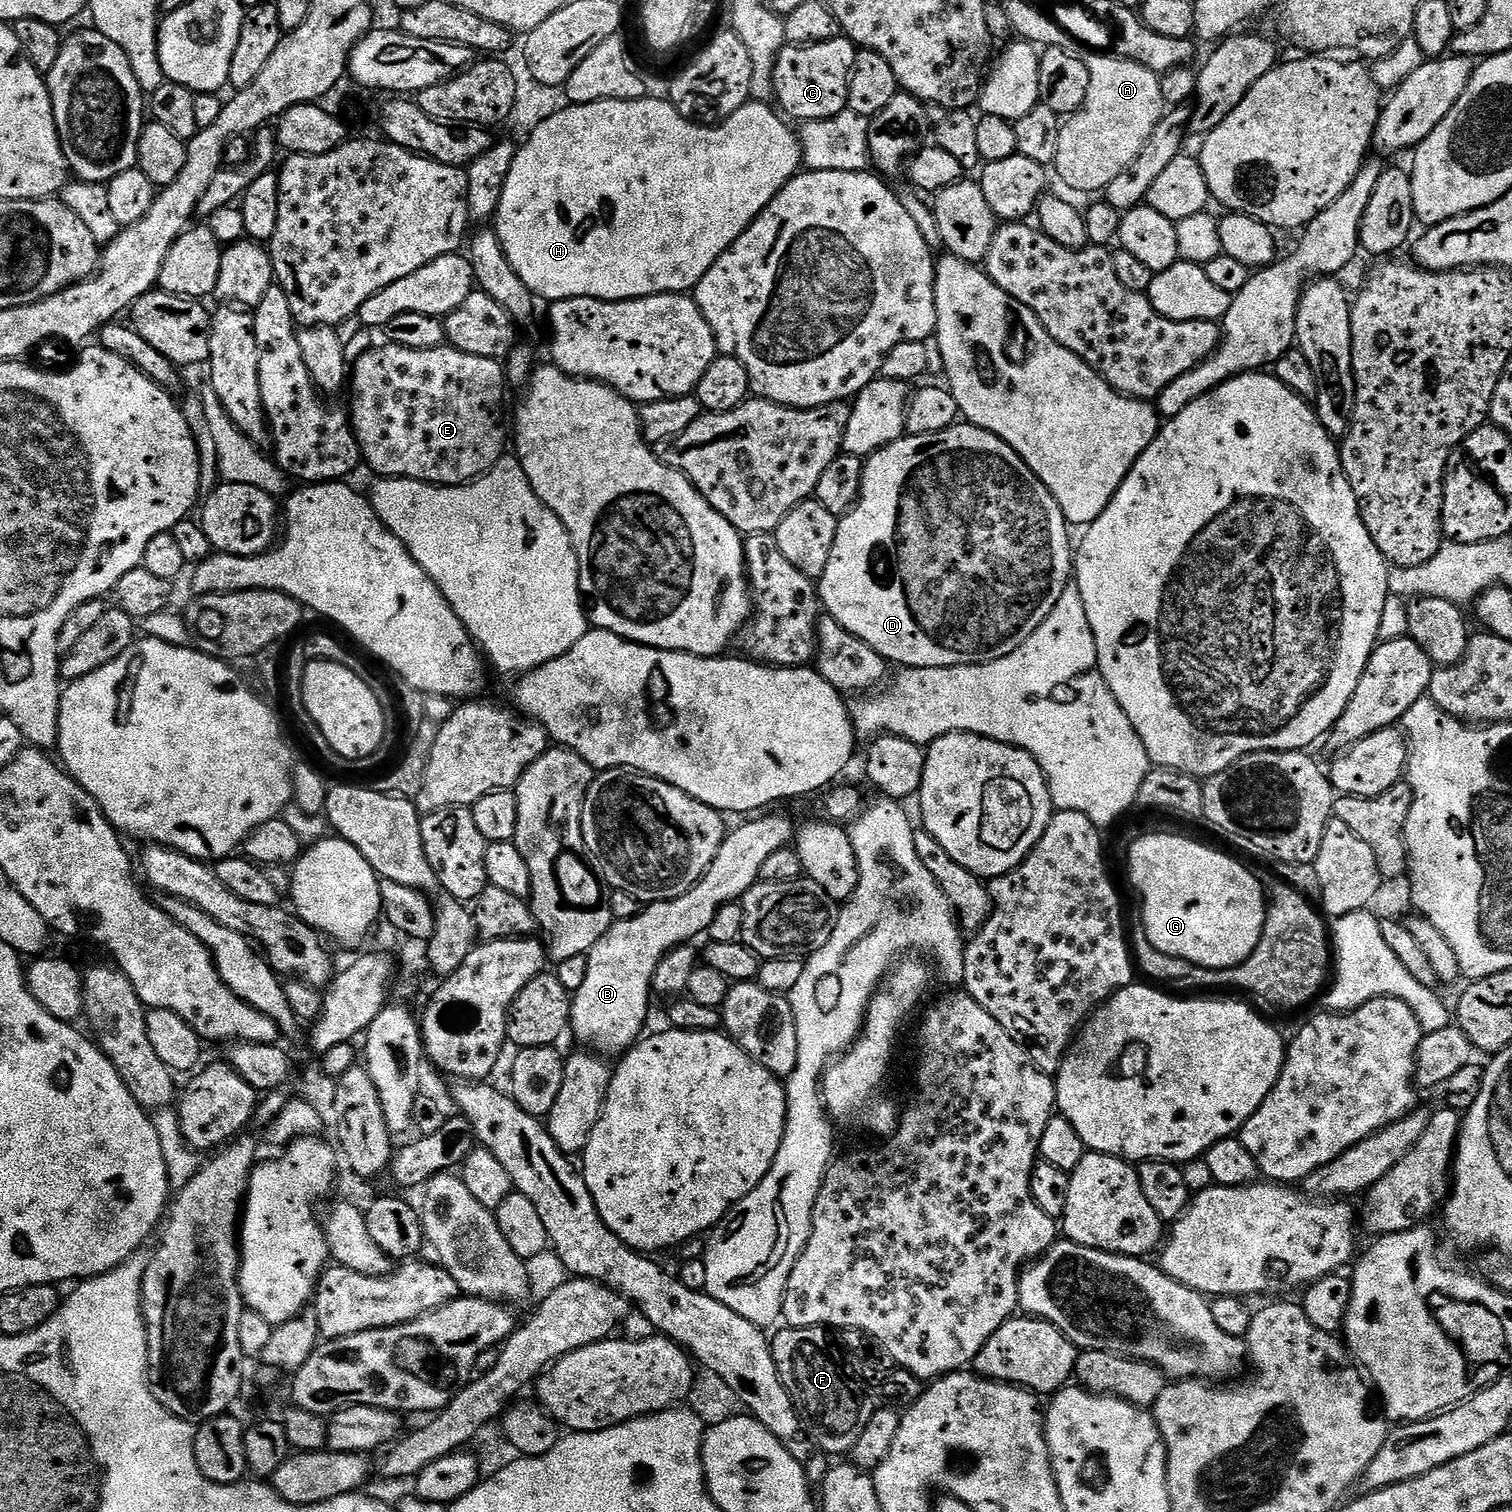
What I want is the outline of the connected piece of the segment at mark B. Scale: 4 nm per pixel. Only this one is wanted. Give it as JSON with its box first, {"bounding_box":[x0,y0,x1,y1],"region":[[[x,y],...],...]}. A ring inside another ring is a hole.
{"bounding_box":[570,814,794,1058],"region":[[[760,814],[755,818],[748,818],[745,824],[740,824],[736,829],[729,831],[722,846],[718,850],[718,854],[714,854],[714,862],[704,871],[704,877],[694,885],[686,894],[682,894],[673,900],[657,900],[655,904],[649,904],[641,907],[640,913],[636,917],[626,918],[625,920],[617,920],[608,927],[606,934],[602,934],[602,938],[598,938],[598,942],[594,945],[589,952],[586,953],[588,958],[588,965],[586,966],[586,982],[582,982],[582,986],[578,986],[578,990],[572,998],[572,1018],[570,1021],[571,1035],[576,1035],[581,1040],[581,1045],[589,1046],[593,1051],[599,1052],[606,1058],[613,1058],[612,1056],[619,1057],[621,1054],[628,1051],[633,1044],[641,1039],[642,1033],[645,1031],[644,1023],[648,1020],[648,1003],[654,1000],[654,993],[652,991],[652,979],[654,978],[654,970],[658,970],[658,962],[662,962],[662,958],[670,950],[679,947],[681,944],[687,944],[695,941],[695,936],[703,937],[707,933],[710,922],[714,922],[714,914],[718,914],[718,910],[722,910],[722,906],[727,904],[737,903],[753,886],[760,880],[760,871],[766,858],[770,858],[770,854],[774,854],[774,850],[782,850],[789,847],[794,840],[794,824],[787,820],[784,816],[764,816],[768,814]]]}

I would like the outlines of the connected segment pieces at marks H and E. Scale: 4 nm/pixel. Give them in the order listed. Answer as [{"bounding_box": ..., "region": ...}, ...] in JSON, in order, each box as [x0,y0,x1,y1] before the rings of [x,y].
[{"bounding_box":[494,99,801,301],"region":[[[652,99],[603,100],[593,104],[564,106],[546,118],[533,130],[528,140],[517,147],[514,166],[510,166],[510,178],[506,178],[506,190],[502,190],[502,202],[494,217],[494,231],[518,278],[522,278],[532,295],[541,301],[569,300],[575,296],[589,296],[595,300],[638,300],[646,296],[691,293],[706,270],[718,262],[721,254],[751,226],[754,218],[762,214],[766,205],[789,184],[793,176],[801,171],[801,149],[797,133],[791,132],[783,124],[785,121],[781,113],[776,110],[771,112],[767,103],[749,102],[719,124],[701,126],[682,118],[682,114],[678,114],[678,110],[667,99]]]},{"bounding_box":[350,343,510,488],"region":[[[385,343],[384,348],[372,348],[360,357],[355,357],[350,372],[350,392],[352,388],[352,408],[350,419],[356,441],[360,444],[360,455],[365,465],[369,464],[380,478],[394,480],[417,480],[427,484],[438,484],[442,488],[453,488],[459,484],[469,484],[479,476],[484,476],[506,454],[510,444],[510,416],[504,413],[504,388],[506,389],[506,368],[501,361],[478,358],[478,354],[462,354],[456,348],[445,346],[434,350],[410,350],[406,346]]]}]

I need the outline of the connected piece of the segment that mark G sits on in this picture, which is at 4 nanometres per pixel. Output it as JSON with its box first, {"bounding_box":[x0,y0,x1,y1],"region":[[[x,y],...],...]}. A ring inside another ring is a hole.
{"bounding_box":[1128,832,1268,969],"region":[[[1152,832],[1149,836],[1140,836],[1132,844],[1132,849],[1128,852],[1128,876],[1132,879],[1132,884],[1136,887],[1138,895],[1144,899],[1144,917],[1142,923],[1146,930],[1146,938],[1150,938],[1150,946],[1154,950],[1162,950],[1162,954],[1170,954],[1174,958],[1182,958],[1186,962],[1195,964],[1197,969],[1206,968],[1233,968],[1241,964],[1258,946],[1262,938],[1264,929],[1264,919],[1268,913],[1266,907],[1266,888],[1261,880],[1256,876],[1255,871],[1250,867],[1243,868],[1236,860],[1231,860],[1224,852],[1215,852],[1212,848],[1207,848],[1204,844],[1199,844],[1196,840],[1187,840],[1184,836],[1171,836],[1168,832]]]}

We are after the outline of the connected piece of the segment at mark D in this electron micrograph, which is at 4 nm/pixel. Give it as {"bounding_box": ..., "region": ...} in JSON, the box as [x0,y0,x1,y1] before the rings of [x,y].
{"bounding_box":[818,422,1074,668],"region":[[[957,422],[938,434],[905,435],[864,460],[860,498],[836,525],[830,562],[818,581],[823,611],[832,616],[850,634],[873,648],[889,665],[905,668],[953,668],[959,664],[985,664],[1006,654],[1014,654],[1054,610],[1058,598],[1067,590],[1074,576],[1074,544],[1068,541],[1070,525],[1065,520],[1052,491],[1032,473],[1028,463],[1009,446],[985,428]]]}

